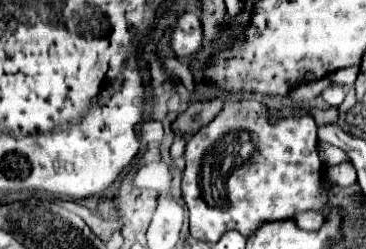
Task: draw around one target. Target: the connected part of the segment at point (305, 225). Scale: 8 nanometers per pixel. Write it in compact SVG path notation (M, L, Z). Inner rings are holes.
M303 211L303 213L293 215L291 219L293 219L301 229L309 229L309 231L319 229L319 227L323 225L323 221L325 221L325 217L323 217L321 211Z

